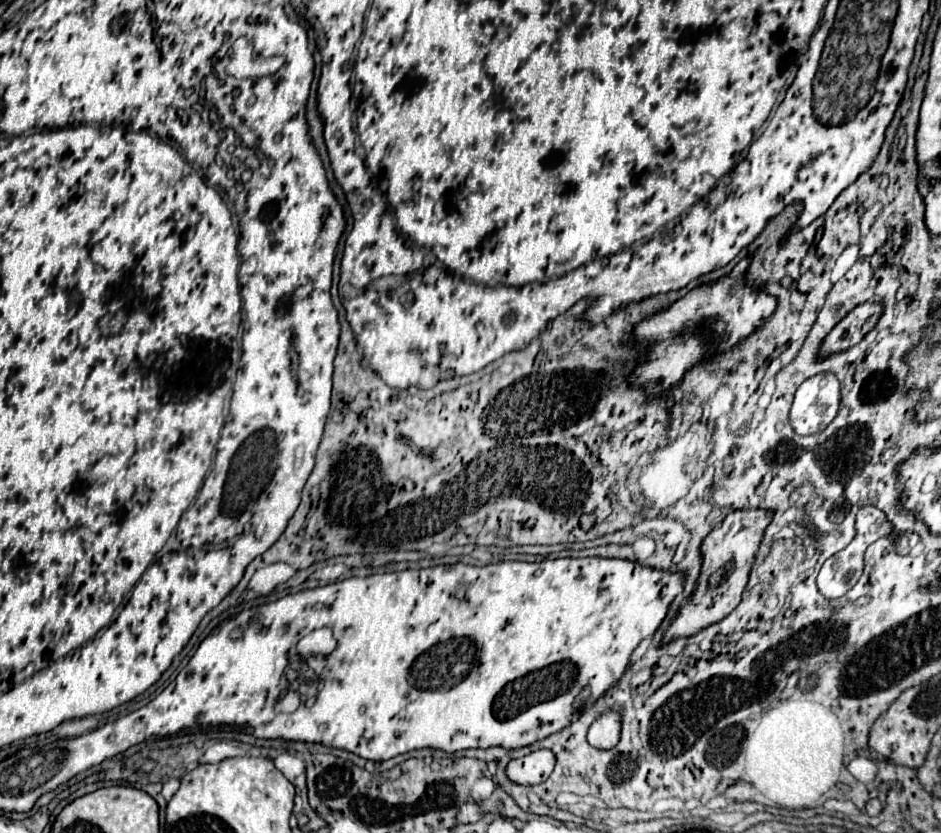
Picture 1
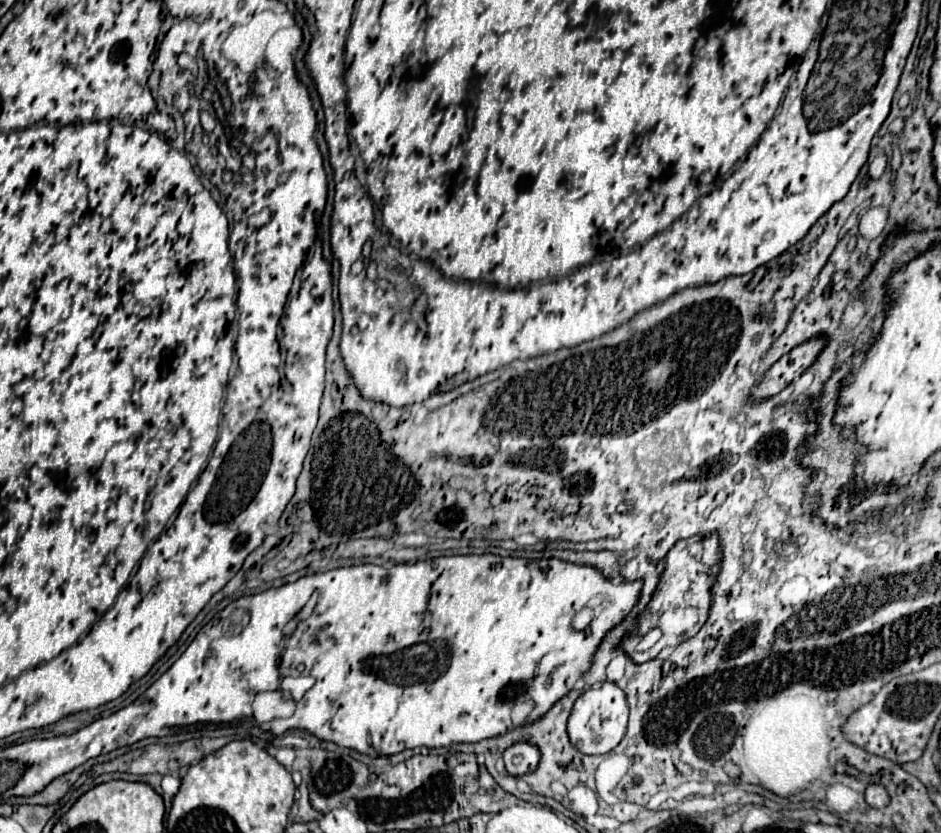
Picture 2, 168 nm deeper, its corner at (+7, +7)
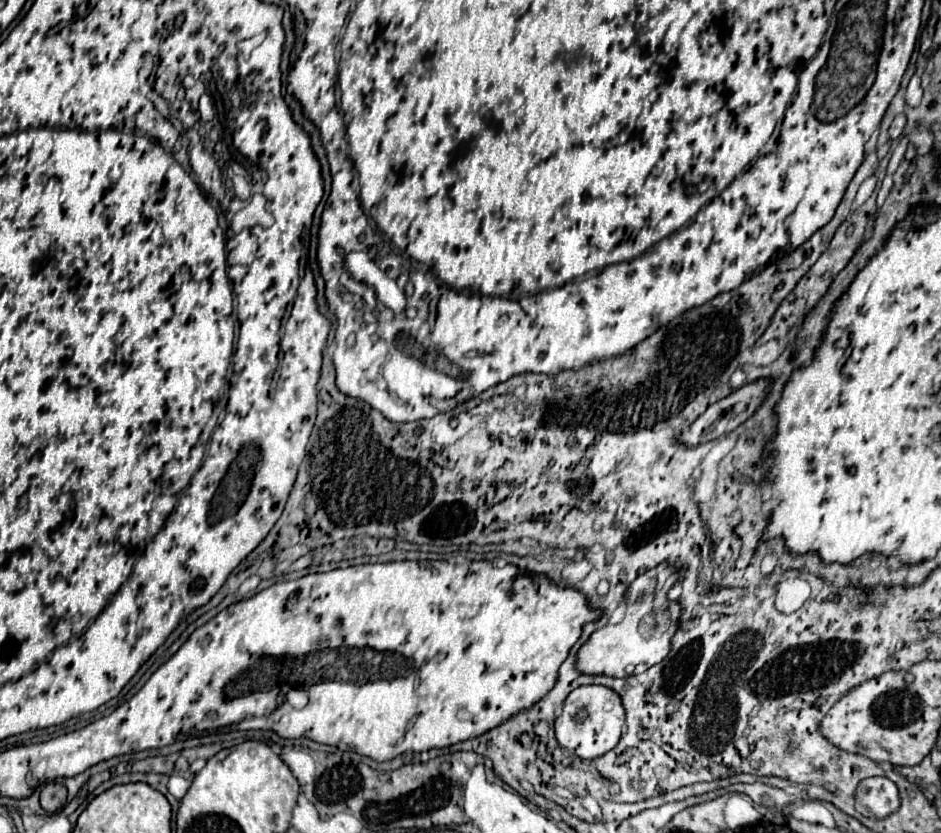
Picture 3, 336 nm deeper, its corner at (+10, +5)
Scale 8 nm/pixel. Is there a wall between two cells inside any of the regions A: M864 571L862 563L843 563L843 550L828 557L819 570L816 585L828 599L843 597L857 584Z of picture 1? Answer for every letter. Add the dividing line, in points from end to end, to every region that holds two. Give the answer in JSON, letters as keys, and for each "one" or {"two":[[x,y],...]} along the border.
{"A":"one"}

